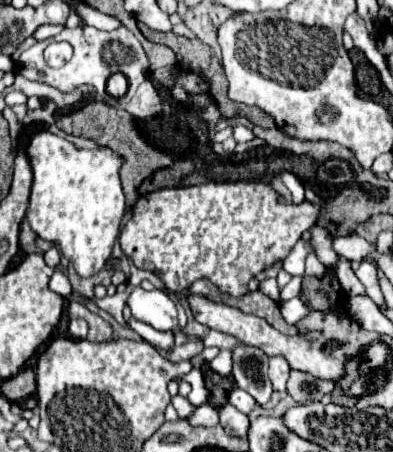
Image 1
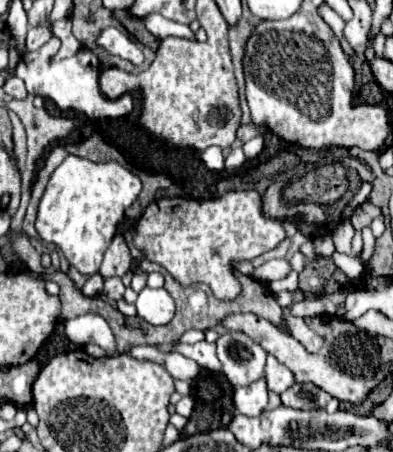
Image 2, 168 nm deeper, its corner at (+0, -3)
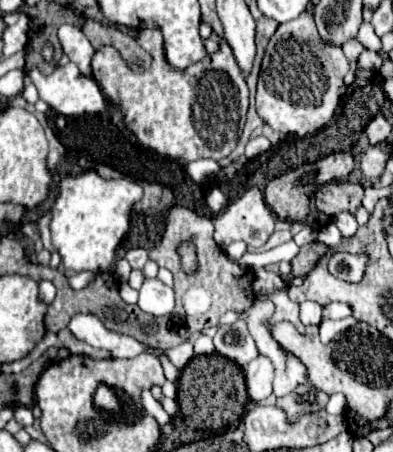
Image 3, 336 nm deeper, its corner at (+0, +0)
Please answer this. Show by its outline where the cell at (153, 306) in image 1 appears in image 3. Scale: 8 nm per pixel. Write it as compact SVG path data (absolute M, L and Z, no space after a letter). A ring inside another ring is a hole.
M158 278L144 280L140 288L138 306L152 316L166 316L174 310L174 294L172 288L162 284Z

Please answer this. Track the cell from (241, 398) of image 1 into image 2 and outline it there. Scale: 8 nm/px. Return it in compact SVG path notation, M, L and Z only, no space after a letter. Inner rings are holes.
M258 379L246 387L238 387L234 393L236 411L242 415L260 415L268 403L266 379Z

